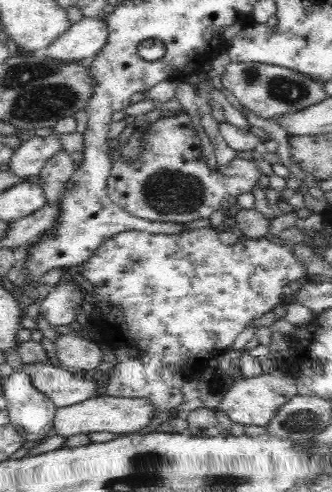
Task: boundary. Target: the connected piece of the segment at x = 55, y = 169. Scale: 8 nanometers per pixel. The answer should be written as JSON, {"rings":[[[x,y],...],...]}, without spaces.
{"rings":[[[57,151],[41,169],[39,183],[46,198],[46,205],[59,202],[66,193],[67,183],[77,173],[77,167],[66,151]]]}

